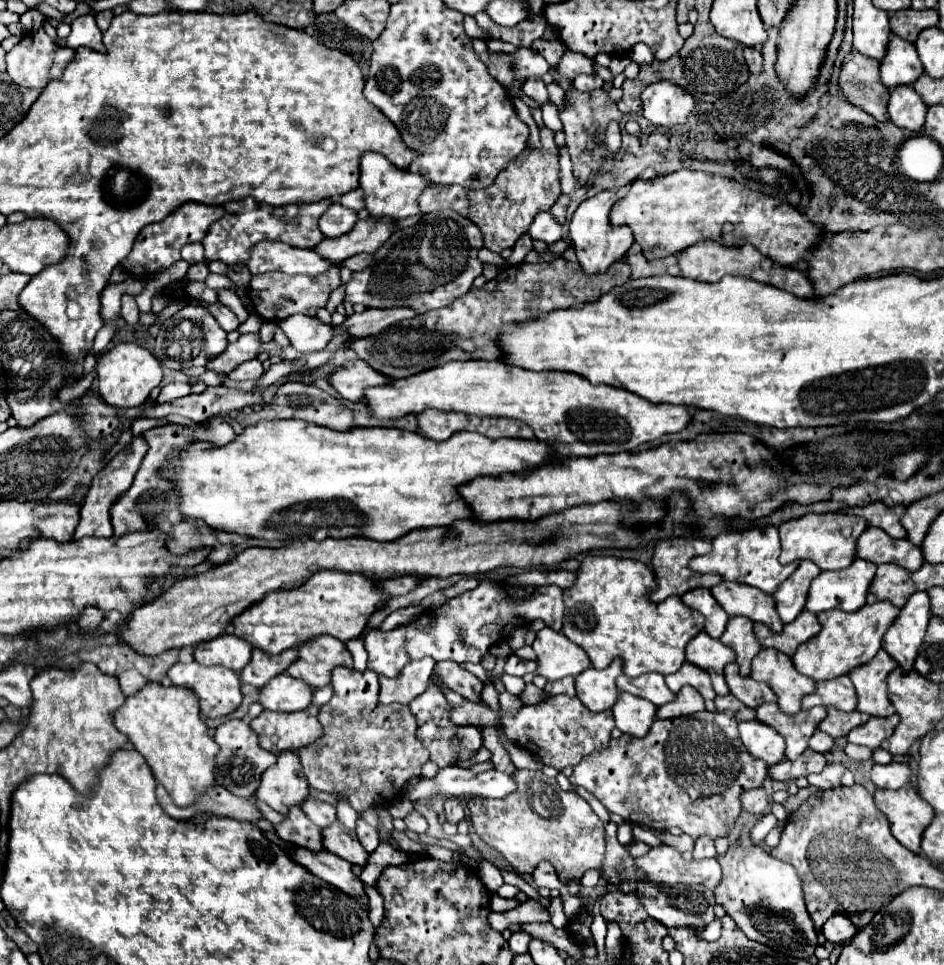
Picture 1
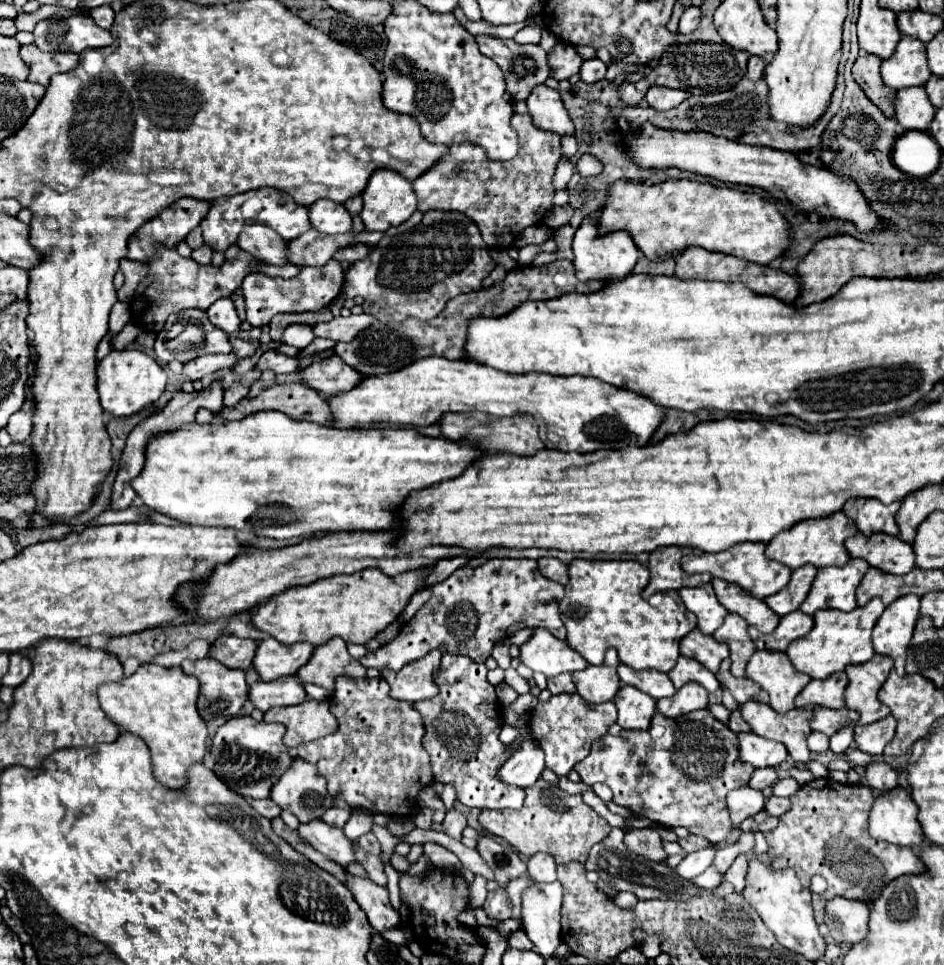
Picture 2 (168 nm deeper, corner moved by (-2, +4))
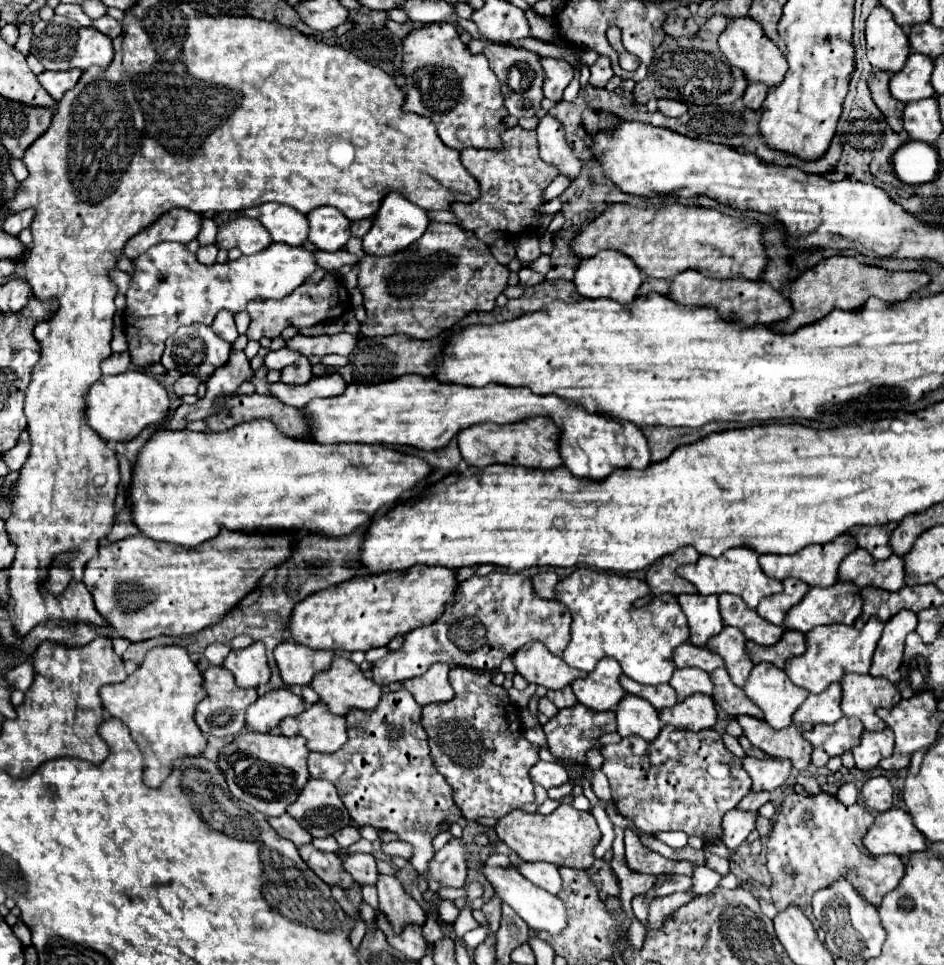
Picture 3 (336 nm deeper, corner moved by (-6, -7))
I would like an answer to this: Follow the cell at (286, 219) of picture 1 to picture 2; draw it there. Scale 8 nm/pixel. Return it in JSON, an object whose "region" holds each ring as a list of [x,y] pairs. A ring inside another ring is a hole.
{"region":[[[267,187],[267,189],[255,189],[251,193],[241,193],[235,197],[219,197],[215,201],[211,201],[211,209],[205,215],[205,219],[201,221],[205,245],[209,245],[213,251],[227,251],[231,245],[237,243],[241,229],[249,223],[263,223],[263,225],[275,229],[285,241],[295,239],[311,229],[307,207],[291,201],[289,193]]]}

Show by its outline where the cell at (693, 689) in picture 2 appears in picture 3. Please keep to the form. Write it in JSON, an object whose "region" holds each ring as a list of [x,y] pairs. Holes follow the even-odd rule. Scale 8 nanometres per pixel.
{"region":[[[693,694],[683,702],[677,702],[675,708],[665,708],[659,712],[663,724],[673,728],[683,728],[691,732],[699,732],[703,728],[713,728],[717,722],[715,702],[707,694]]]}

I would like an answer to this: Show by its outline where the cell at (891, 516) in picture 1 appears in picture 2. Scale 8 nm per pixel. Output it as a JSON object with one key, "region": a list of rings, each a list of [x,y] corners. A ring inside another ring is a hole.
{"region":[[[851,499],[845,503],[843,513],[857,523],[859,533],[863,533],[865,537],[871,537],[873,533],[897,535],[899,529],[895,523],[895,513],[899,505],[901,501],[883,505],[877,499]]]}

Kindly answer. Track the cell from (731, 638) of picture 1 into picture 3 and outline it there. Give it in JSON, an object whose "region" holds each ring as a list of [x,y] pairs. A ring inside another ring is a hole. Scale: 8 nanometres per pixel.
{"region":[[[725,626],[717,636],[713,636],[707,642],[707,648],[711,652],[717,652],[725,660],[725,668],[727,668],[733,684],[739,688],[743,688],[743,684],[753,668],[745,642],[747,642],[747,638],[743,638],[743,632],[739,632],[739,628],[731,628],[731,626]]]}

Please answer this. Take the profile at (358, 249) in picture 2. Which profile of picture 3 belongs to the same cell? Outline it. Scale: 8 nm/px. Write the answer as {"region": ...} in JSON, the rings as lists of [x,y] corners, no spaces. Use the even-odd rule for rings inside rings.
{"region":[[[339,250],[339,252],[315,252],[315,260],[325,270],[341,270],[345,266],[357,264],[357,256],[353,256],[347,250]]]}

